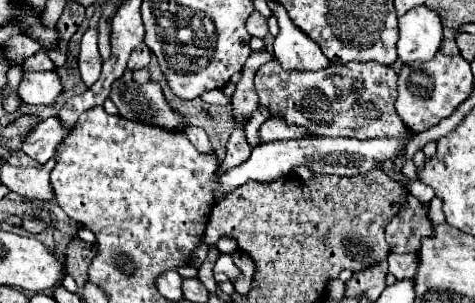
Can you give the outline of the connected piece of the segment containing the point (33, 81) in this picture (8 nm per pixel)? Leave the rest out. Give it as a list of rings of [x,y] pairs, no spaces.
[[[23,72],[19,98],[25,104],[53,104],[61,94],[61,80],[55,72]]]

